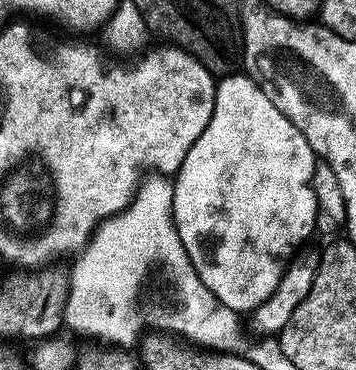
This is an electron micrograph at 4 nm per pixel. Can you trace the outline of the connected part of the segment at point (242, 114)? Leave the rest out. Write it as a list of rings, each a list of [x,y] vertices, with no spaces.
[[[226,75],[217,82],[214,91],[214,110],[208,119],[208,127],[204,127],[200,139],[196,139],[196,143],[192,143],[184,163],[176,170],[176,176],[172,181],[174,186],[174,226],[180,235],[180,243],[184,243],[184,251],[188,255],[196,275],[204,283],[204,287],[208,287],[208,291],[220,303],[226,304],[232,310],[253,311],[258,308],[260,303],[264,303],[264,299],[268,299],[268,295],[272,295],[272,291],[276,291],[282,278],[282,272],[285,271],[292,256],[290,244],[293,241],[302,241],[309,233],[315,232],[316,199],[310,186],[310,180],[314,174],[316,158],[312,147],[308,147],[308,139],[304,139],[304,135],[300,135],[297,127],[268,99],[268,95],[264,95],[261,84],[249,75],[238,76]]]

